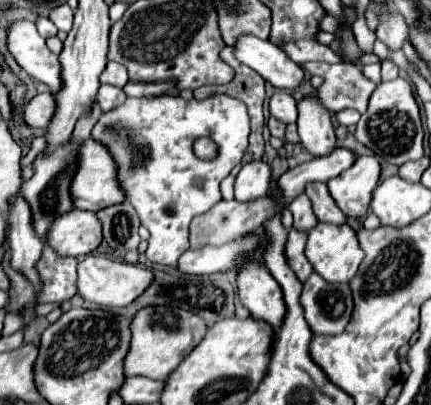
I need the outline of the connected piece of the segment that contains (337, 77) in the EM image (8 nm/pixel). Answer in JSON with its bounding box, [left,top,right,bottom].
[306,61,376,113]

